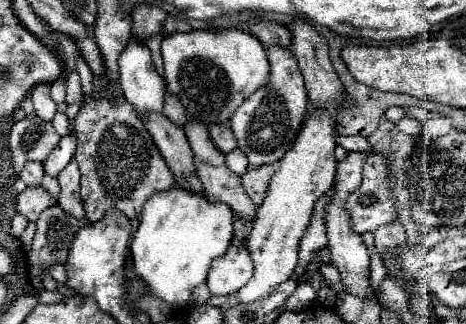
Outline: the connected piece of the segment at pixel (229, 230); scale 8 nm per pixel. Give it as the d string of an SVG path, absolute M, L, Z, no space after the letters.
M185 188L155 192L145 202L139 228L131 240L133 268L149 284L149 296L185 308L193 288L205 282L211 262L225 256L233 238L233 220L235 216L227 204L209 202L203 194Z

